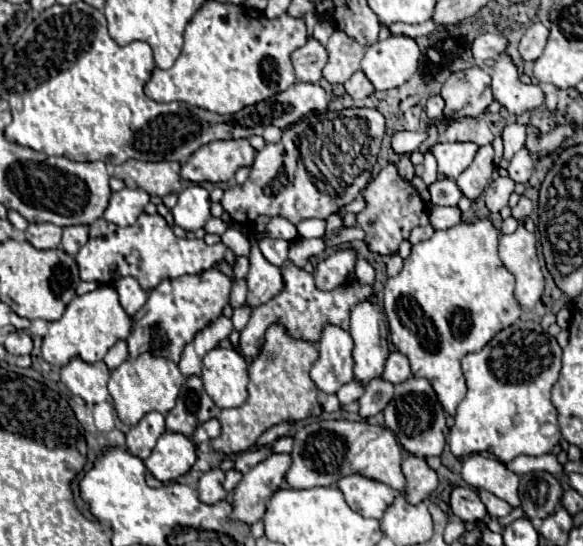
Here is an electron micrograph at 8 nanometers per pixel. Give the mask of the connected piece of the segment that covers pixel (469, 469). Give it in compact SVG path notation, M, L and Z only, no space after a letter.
M473 455L463 463L463 479L467 485L479 489L487 489L499 499L507 501L511 507L519 507L519 475L507 469L505 463L497 459L489 459L483 455Z

